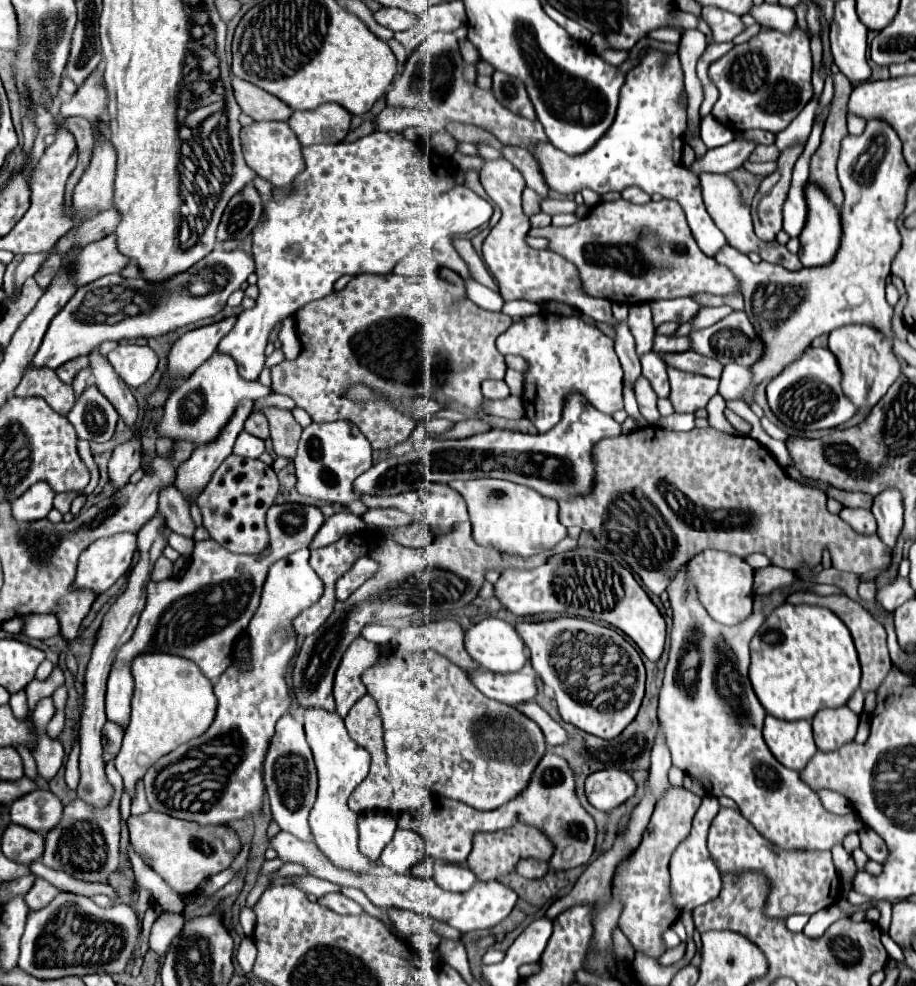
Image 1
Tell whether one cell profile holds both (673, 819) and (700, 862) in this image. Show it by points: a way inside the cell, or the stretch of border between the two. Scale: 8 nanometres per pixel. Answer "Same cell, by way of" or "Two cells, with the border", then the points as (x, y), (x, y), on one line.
Two cells, with the border (681, 911), (676, 908), (675, 902), (672, 902), (670, 860), (675, 849), (690, 835), (692, 822), (701, 806), (702, 798)

